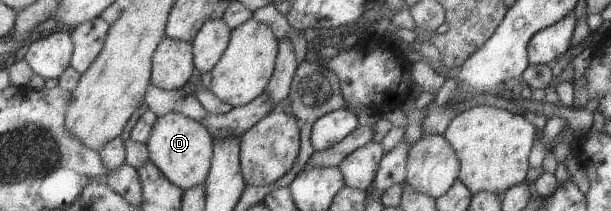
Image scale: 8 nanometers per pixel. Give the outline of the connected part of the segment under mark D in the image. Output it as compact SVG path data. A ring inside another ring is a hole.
M169 112L155 120L145 145L148 158L167 181L179 189L188 190L203 184L207 177L213 151L212 140L206 127L200 123L177 112Z

